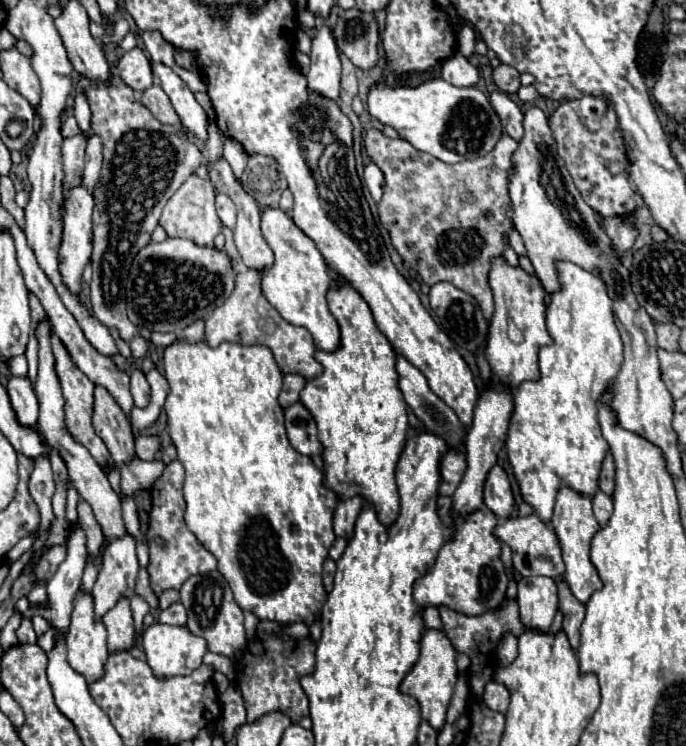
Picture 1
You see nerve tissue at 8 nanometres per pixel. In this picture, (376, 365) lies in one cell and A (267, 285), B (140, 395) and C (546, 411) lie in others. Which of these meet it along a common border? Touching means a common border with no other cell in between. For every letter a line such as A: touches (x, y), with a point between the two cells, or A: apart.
A: touches (334, 319)
B: apart
C: apart

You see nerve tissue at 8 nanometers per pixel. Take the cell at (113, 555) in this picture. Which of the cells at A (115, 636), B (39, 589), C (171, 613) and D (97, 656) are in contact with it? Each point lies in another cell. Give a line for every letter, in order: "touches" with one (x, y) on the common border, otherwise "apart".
A: touches (114, 604)
B: apart
C: apart
D: touches (93, 607)

